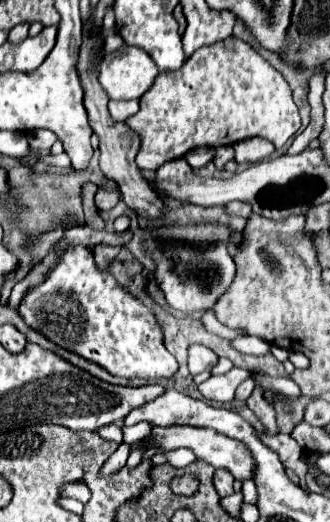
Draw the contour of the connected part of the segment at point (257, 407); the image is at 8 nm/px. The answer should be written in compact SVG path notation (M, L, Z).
M259 388L253 390L253 394L247 400L247 406L255 412L255 416L265 424L267 434L277 434L277 424L275 424L275 408L271 402L263 398L263 392Z

